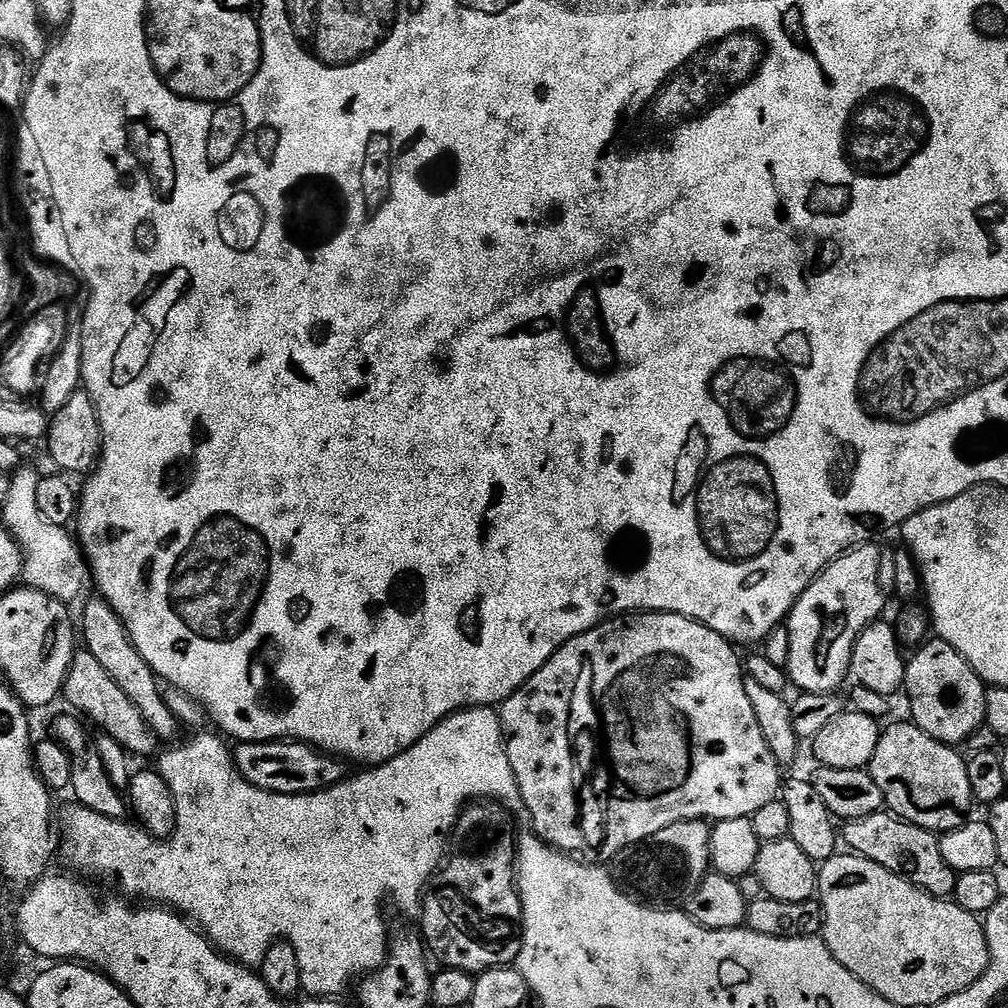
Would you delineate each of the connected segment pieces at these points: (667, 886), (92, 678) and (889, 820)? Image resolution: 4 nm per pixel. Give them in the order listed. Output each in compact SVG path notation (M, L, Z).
M683 820L650 834L642 842L611 857L610 875L625 896L645 905L665 910L680 906L698 890L712 868L710 838L712 829L703 820Z
M87 650L77 651L68 677L64 679L62 696L63 699L68 699L68 704L72 707L69 709L73 713L89 721L92 719L100 727L99 731L103 735L114 738L114 742L118 742L118 746L125 748L133 757L157 755L156 735L152 733L150 726L146 726L138 706L134 706L134 702L130 702L130 698L126 698L126 693L118 687L118 682L114 682L114 678L110 678L110 674L102 670L102 665L94 659L94 654L90 654Z
M881 810L861 820L847 821L842 828L842 840L848 843L849 853L878 862L878 866L886 866L886 870L898 874L923 892L941 898L951 897L958 874L946 866L937 833L914 826L909 820L901 820L891 811Z

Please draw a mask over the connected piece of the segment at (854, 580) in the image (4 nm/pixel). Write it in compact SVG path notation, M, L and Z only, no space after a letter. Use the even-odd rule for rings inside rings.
M875 543L861 544L852 548L834 562L830 562L816 576L816 581L796 599L786 621L790 634L790 658L788 659L788 679L793 685L800 687L801 693L831 692L850 676L852 667L852 651L854 642L862 634L866 626L881 619L884 613L884 592L880 589L880 552Z

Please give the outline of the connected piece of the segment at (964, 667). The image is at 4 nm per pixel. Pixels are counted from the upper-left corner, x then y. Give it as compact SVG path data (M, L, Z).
M939 638L929 639L915 649L904 670L903 691L908 692L908 704L912 707L911 723L917 724L930 738L949 746L968 742L980 728L985 727L986 685L980 676L950 646Z

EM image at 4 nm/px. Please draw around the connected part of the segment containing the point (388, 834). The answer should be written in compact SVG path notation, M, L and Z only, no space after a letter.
M495 707L465 708L456 712L453 716L446 717L438 726L431 728L417 744L398 753L390 762L360 770L357 776L349 775L339 784L324 788L320 792L297 796L283 796L266 790L258 790L258 786L246 782L246 778L242 778L242 774L236 769L236 762L230 748L223 744L225 741L219 735L216 736L211 736L208 732L202 733L201 736L192 736L185 744L177 743L172 746L177 746L177 748L170 749L168 756L159 757L161 760L158 771L160 777L166 782L166 786L170 786L170 794L174 798L176 811L176 825L166 842L155 839L135 823L128 824L127 819L106 818L102 814L94 814L94 810L83 808L81 804L73 803L72 808L66 809L61 816L60 813L58 816L59 851L66 859L72 860L73 866L77 868L73 869L77 873L85 877L97 876L100 880L109 880L125 892L123 893L125 897L133 896L133 898L128 897L133 901L151 902L153 905L167 906L179 912L193 925L198 926L199 931L203 932L223 955L230 960L235 960L237 964L259 966L266 958L266 950L274 942L284 941L294 946L294 954L298 954L301 989L312 998L343 997L342 994L347 990L348 983L352 979L355 981L357 978L363 978L368 973L375 972L384 963L390 947L389 937L387 935L384 937L384 912L380 909L384 904L384 899L389 896L404 912L415 913L419 909L426 885L446 859L444 840L446 844L446 837L453 831L456 818L465 805L469 802L499 802L505 806L521 803L518 782L514 778L510 758L504 749L504 731Z

